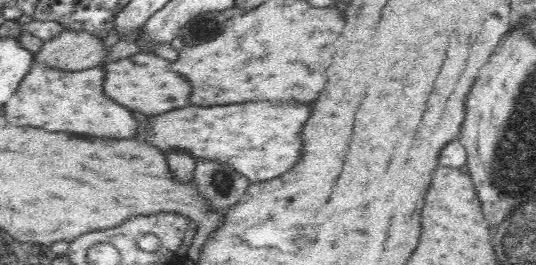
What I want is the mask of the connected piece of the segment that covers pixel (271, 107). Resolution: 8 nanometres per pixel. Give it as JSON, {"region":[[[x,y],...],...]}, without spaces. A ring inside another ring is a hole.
{"region":[[[248,102],[226,106],[186,106],[152,118],[150,132],[138,126],[144,140],[168,152],[172,148],[190,152],[200,159],[222,160],[230,164],[250,182],[269,181],[288,172],[302,152],[302,130],[310,118],[310,104],[288,102]]]}

